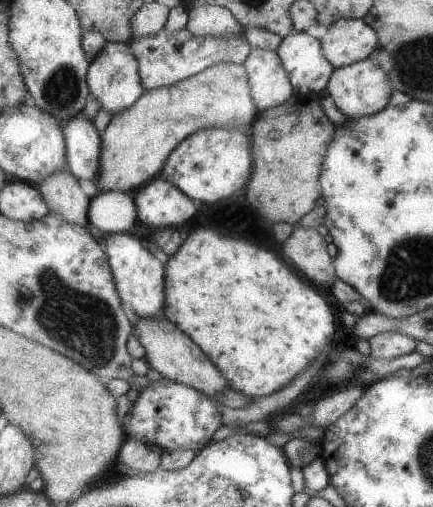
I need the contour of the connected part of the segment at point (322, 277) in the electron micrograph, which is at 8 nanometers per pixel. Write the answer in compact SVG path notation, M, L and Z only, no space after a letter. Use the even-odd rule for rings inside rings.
M299 227L281 246L282 256L320 288L330 290L339 279L326 238L316 228Z

